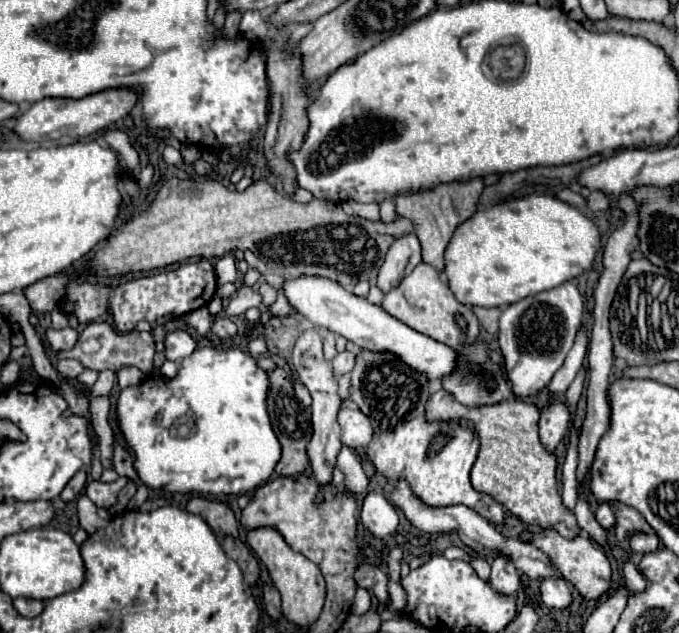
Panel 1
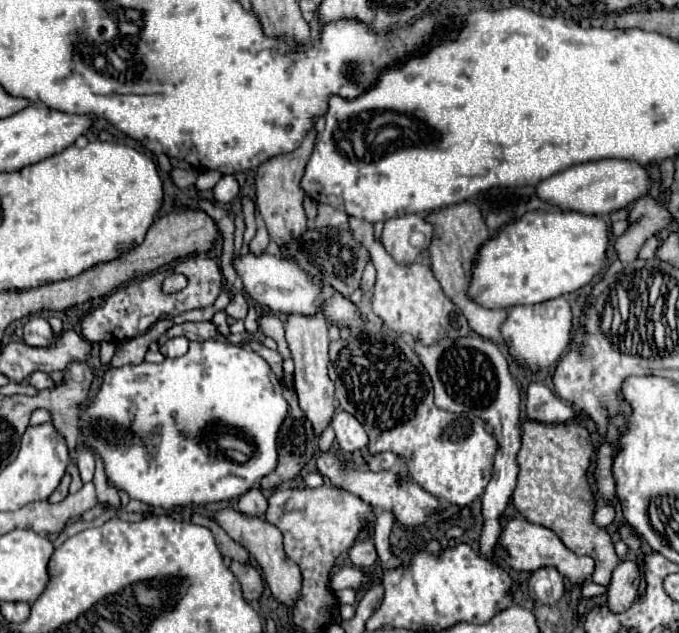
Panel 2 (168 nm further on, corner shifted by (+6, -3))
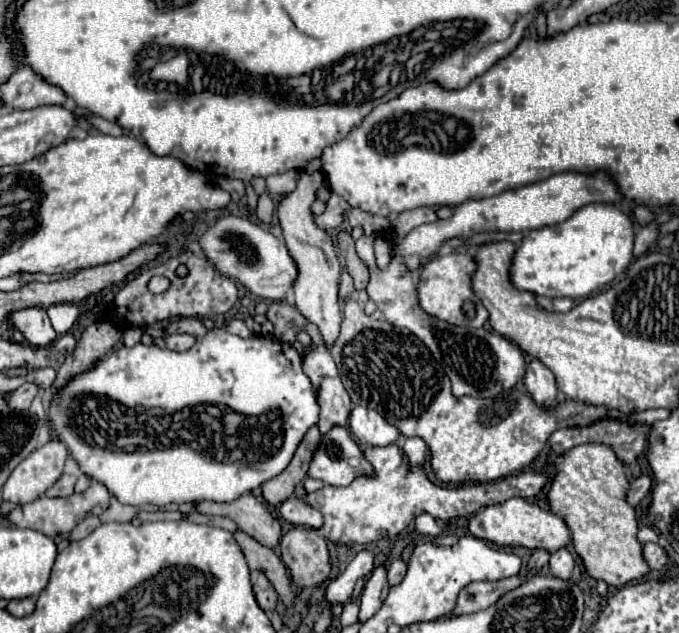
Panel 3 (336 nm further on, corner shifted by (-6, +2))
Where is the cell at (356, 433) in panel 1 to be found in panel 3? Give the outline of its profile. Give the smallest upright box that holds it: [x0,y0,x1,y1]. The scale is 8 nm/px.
[350,406,398,446]

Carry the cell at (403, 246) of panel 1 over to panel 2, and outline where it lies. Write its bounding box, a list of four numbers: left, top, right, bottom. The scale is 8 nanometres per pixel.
[382,215,434,265]

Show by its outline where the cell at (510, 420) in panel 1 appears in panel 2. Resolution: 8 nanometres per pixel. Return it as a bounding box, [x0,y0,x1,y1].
[514,421,618,585]

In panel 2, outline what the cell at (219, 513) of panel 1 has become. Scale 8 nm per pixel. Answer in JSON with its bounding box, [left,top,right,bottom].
[192,515,250,563]

